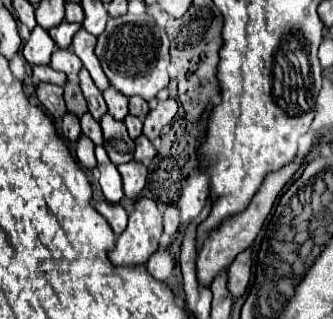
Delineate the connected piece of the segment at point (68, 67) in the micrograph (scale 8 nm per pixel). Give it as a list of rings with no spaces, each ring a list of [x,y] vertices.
[[[68,48],[68,50],[56,50],[56,52],[52,54],[50,66],[52,66],[54,70],[64,72],[64,74],[72,74],[72,72],[78,74],[80,68],[82,68],[82,62],[80,62],[80,58]]]

